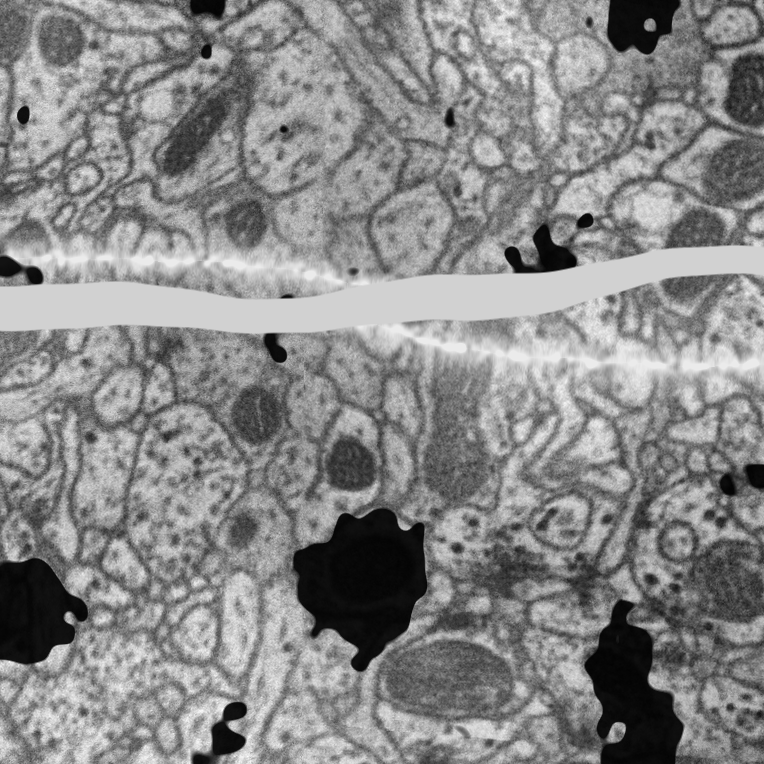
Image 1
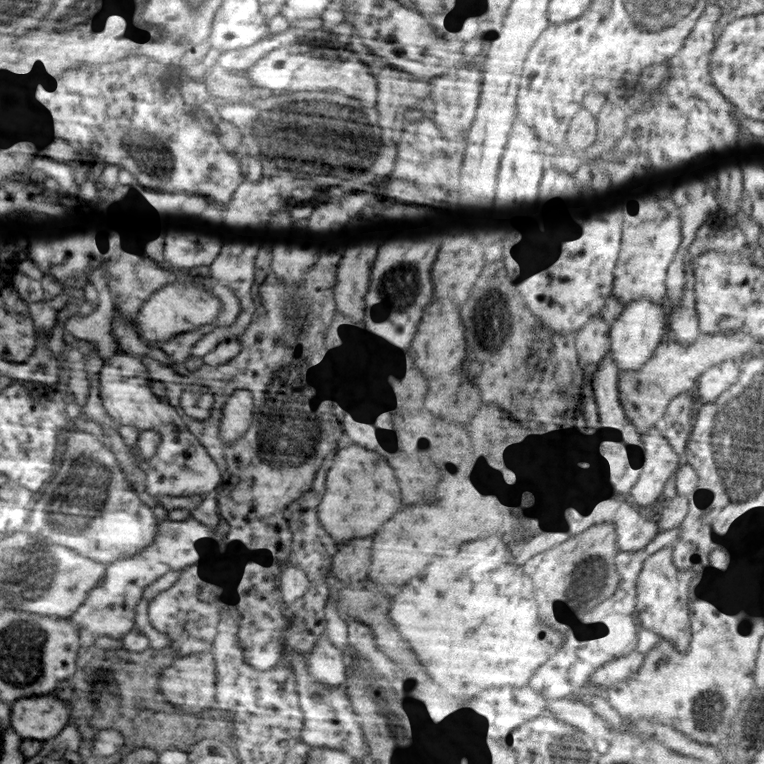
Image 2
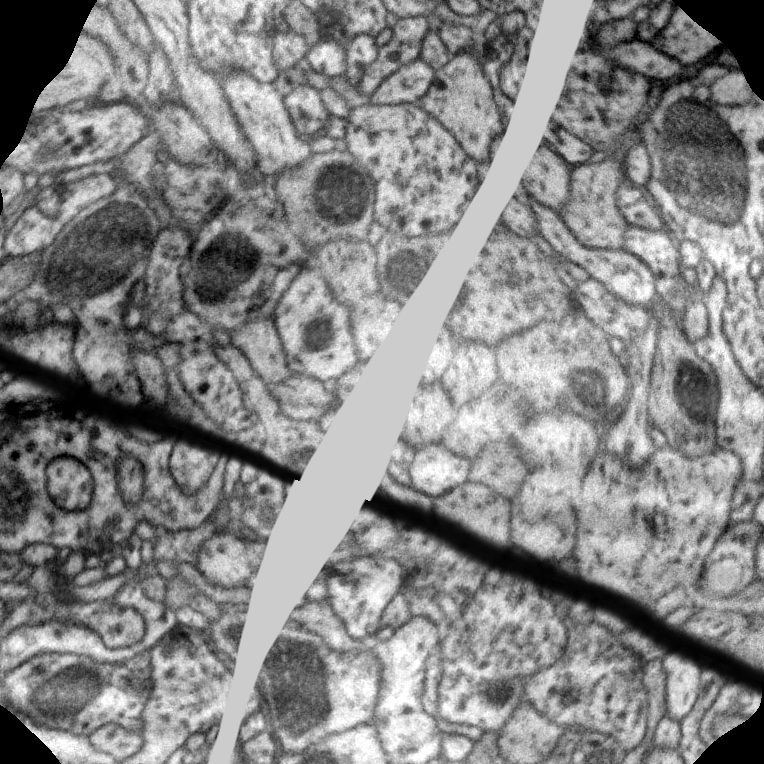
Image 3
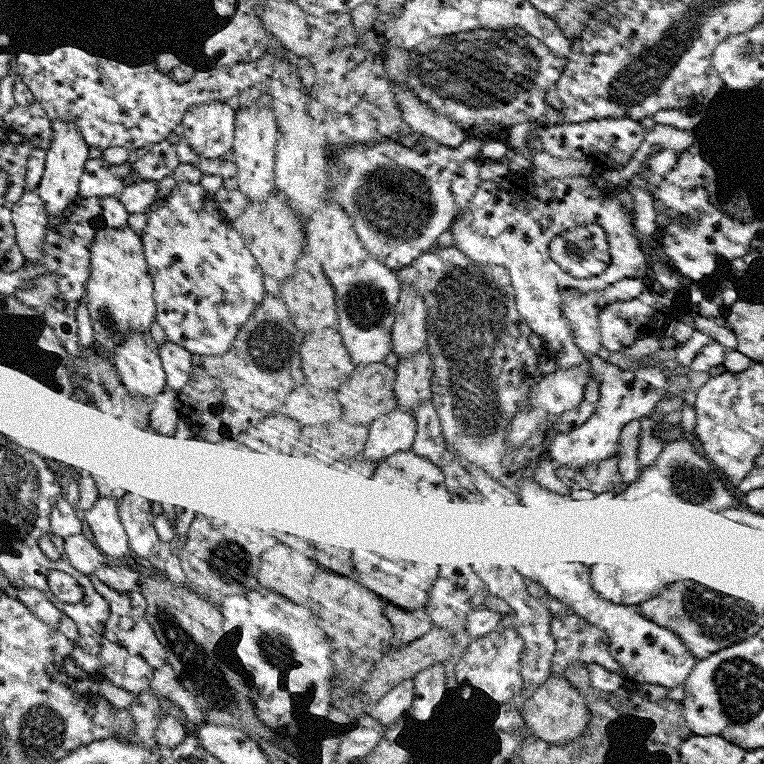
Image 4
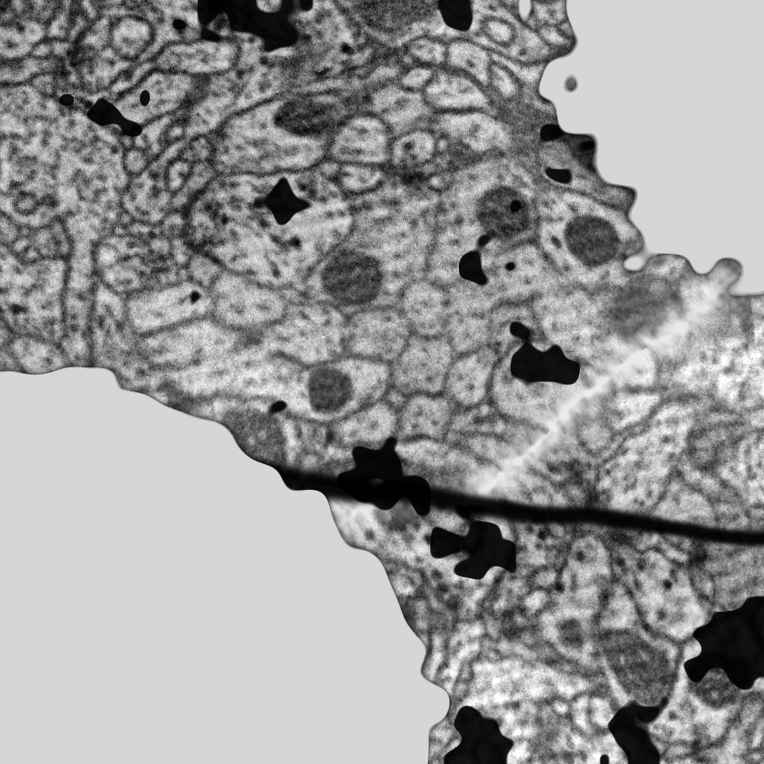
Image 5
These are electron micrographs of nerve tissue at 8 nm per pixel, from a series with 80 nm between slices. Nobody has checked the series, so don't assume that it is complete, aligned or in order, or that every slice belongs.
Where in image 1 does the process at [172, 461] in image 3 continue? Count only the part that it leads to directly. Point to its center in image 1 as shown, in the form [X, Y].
[600, 442]

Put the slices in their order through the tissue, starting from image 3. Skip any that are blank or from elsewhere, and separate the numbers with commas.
3, 2, 1, 4, 5

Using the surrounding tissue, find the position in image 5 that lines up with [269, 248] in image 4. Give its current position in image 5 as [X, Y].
[248, 301]

